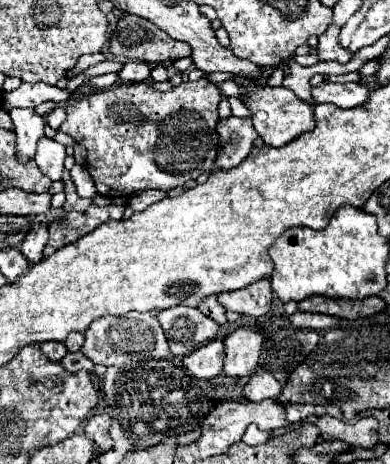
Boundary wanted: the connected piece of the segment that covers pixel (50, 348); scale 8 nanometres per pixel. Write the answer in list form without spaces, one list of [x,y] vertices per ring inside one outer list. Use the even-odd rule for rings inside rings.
[[[47,341],[47,343],[41,343],[41,351],[45,353],[45,357],[49,359],[49,361],[53,361],[53,363],[59,363],[63,357],[65,357],[65,353],[67,353],[67,347],[65,347],[65,343],[51,343],[51,341]]]

